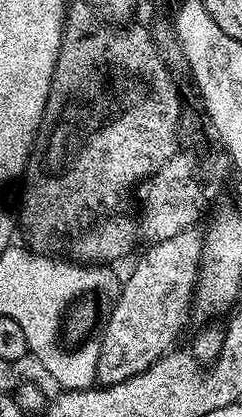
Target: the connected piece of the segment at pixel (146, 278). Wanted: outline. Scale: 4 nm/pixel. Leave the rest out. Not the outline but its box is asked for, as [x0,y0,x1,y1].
[98,230,202,387]

